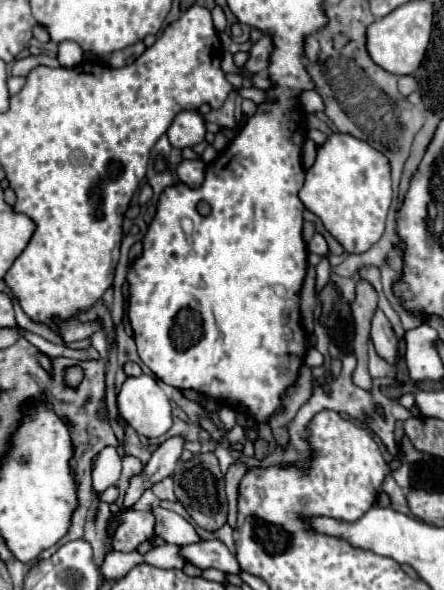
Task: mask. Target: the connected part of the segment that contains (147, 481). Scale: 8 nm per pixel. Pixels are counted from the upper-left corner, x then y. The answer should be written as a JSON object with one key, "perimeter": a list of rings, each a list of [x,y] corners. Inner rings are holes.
{"perimeter":[[[174,436],[174,438],[168,438],[166,442],[162,442],[152,452],[152,456],[146,462],[146,466],[142,468],[142,472],[130,478],[128,490],[124,494],[124,506],[120,510],[122,512],[130,510],[146,490],[150,490],[154,484],[158,484],[160,480],[170,476],[178,464],[182,450],[184,450],[184,440],[180,436]]]}

